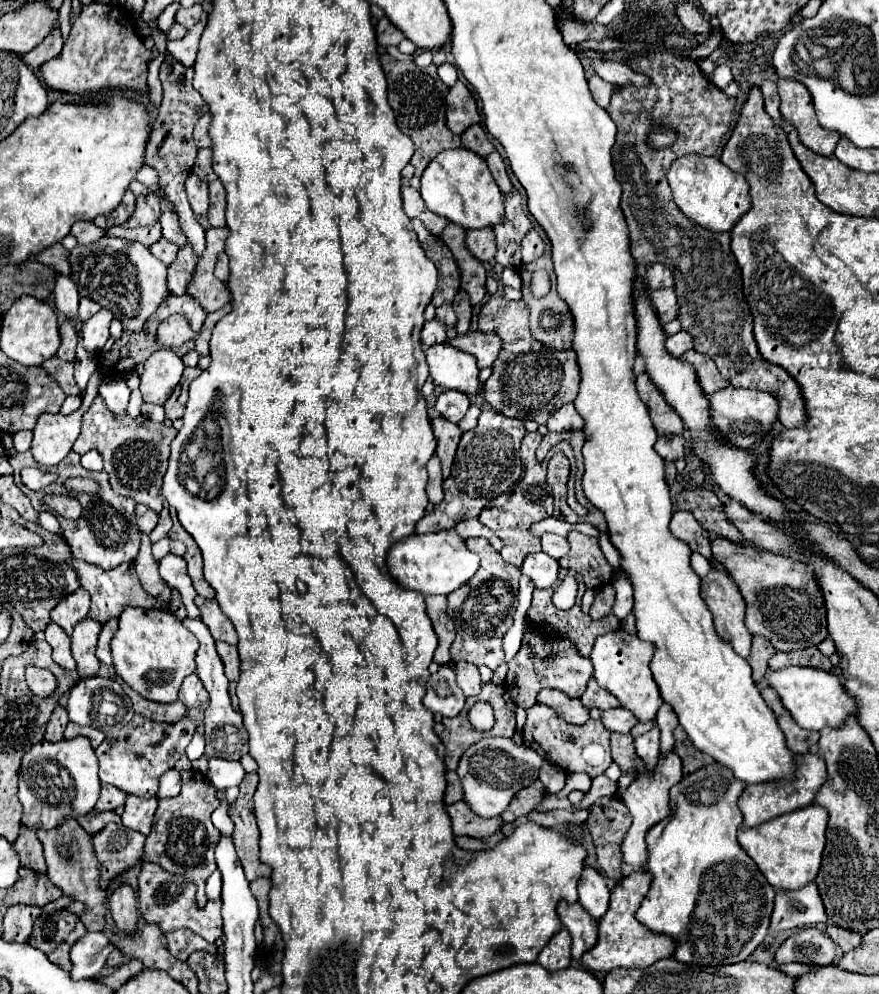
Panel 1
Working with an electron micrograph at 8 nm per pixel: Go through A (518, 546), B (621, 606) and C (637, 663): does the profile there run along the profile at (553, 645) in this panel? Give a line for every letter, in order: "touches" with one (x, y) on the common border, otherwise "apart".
A: apart
B: apart
C: touches (592, 666)

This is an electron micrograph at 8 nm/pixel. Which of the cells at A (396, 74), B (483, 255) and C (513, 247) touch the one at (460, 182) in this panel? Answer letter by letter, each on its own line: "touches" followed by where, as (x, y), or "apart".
A: touches (430, 162)
B: touches (479, 228)
C: touches (504, 213)

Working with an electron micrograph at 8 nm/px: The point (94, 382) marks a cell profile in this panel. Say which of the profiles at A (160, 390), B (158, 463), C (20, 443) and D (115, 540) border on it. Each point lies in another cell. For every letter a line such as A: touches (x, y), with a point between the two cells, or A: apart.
A: apart
B: touches (80, 421)
C: touches (31, 440)
D: touches (60, 462)

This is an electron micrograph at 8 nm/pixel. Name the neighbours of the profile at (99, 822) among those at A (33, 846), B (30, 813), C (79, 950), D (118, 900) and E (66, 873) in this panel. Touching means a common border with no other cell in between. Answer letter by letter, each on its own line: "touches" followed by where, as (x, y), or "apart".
A: apart
B: touches (85, 814)
C: apart
D: apart
E: touches (82, 828)

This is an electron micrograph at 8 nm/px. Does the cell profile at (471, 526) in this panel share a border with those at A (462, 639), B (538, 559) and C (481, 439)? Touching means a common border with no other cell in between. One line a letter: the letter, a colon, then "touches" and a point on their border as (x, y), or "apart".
A: touches (487, 540)
B: apart
C: touches (464, 519)

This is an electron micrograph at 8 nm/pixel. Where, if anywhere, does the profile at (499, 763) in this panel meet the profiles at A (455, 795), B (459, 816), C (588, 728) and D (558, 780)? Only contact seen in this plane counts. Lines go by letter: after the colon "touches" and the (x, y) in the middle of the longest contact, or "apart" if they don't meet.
A: touches (460, 784)
B: touches (476, 814)
C: touches (536, 751)
D: touches (541, 768)

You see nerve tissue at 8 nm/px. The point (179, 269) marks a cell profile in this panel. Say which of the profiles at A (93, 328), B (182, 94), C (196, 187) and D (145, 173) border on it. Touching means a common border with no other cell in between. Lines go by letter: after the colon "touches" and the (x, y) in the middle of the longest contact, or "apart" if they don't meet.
A: apart
B: touches (193, 249)
C: apart
D: apart

